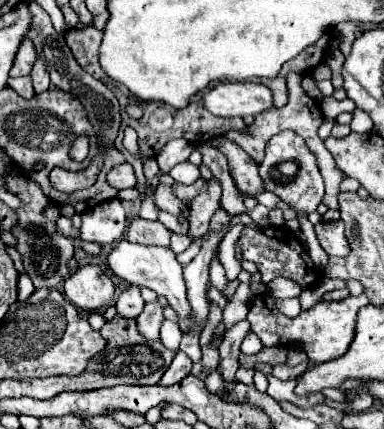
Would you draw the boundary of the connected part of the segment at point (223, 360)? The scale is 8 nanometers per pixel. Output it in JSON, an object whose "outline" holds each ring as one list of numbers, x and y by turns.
{"outline":[[242,320,238,322,234,328,230,328,226,334,224,334,224,340,218,348,220,352,220,374,226,382,236,382,236,370,238,370,238,354,240,354,240,344,242,344,242,338,246,336,246,332,250,330,250,322,248,320]]}

